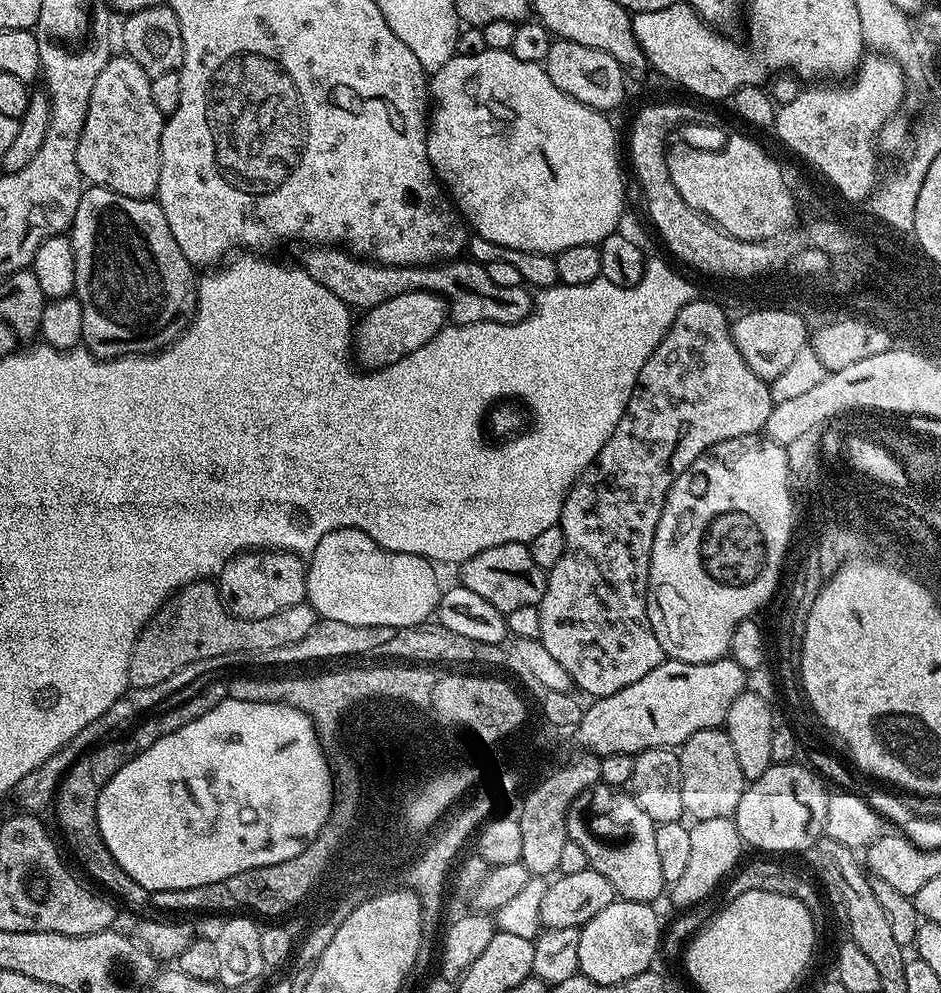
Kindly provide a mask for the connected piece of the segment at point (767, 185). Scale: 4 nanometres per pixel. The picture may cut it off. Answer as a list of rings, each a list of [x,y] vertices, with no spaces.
[[[732,136],[725,142],[724,148],[716,148],[711,152],[708,148],[691,148],[688,144],[676,144],[667,149],[668,153],[668,169],[670,170],[670,178],[674,182],[674,186],[678,186],[678,194],[682,194],[685,202],[693,208],[695,212],[703,214],[711,223],[715,224],[717,228],[725,231],[730,236],[737,236],[740,240],[762,240],[770,239],[772,235],[778,235],[787,228],[792,227],[797,223],[798,207],[795,198],[788,188],[788,178],[784,175],[784,169],[778,163],[775,164],[754,141],[748,136]]]

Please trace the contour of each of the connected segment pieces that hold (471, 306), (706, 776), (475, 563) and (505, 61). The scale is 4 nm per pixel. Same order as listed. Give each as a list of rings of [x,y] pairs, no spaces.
[[[308,246],[298,260],[330,294],[334,294],[353,310],[367,310],[386,302],[386,298],[398,298],[398,294],[433,292],[448,301],[451,319],[457,324],[474,322],[498,322],[513,324],[522,322],[531,314],[534,296],[524,286],[497,286],[486,274],[484,265],[471,258],[445,260],[438,264],[400,266],[382,264],[367,258],[357,258],[340,246]]]
[[[720,728],[698,730],[685,744],[679,745],[678,755],[685,813],[689,817],[692,815],[693,821],[735,817],[738,802],[742,802],[746,781],[727,731]]]
[[[506,542],[502,546],[490,546],[490,550],[482,550],[482,554],[474,554],[474,558],[459,565],[459,583],[466,590],[474,590],[481,598],[486,598],[490,606],[502,613],[519,610],[521,606],[539,605],[548,581],[546,570],[530,558],[527,544]]]
[[[489,50],[469,56],[455,55],[450,62],[446,62],[446,66],[442,66],[430,76],[428,157],[436,172],[436,179],[450,193],[455,207],[475,235],[503,248],[549,254],[561,252],[570,246],[599,245],[601,240],[621,227],[620,215],[624,212],[624,176],[620,173],[620,156],[616,153],[616,132],[608,119],[609,117],[597,108],[591,108],[570,98],[570,94],[562,94],[562,90],[558,90],[558,86],[550,82],[547,72],[541,65],[522,62],[522,58],[514,58],[511,50],[507,52]]]

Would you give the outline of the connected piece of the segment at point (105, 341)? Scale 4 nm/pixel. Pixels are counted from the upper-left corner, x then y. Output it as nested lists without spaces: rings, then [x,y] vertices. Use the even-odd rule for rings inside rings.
[[[95,186],[85,187],[82,198],[78,202],[78,210],[72,219],[70,229],[72,245],[74,246],[74,278],[76,291],[74,295],[82,306],[82,344],[88,351],[93,352],[97,358],[115,358],[118,356],[135,356],[137,354],[155,354],[162,348],[168,347],[173,340],[187,329],[191,318],[196,313],[196,284],[194,283],[194,269],[182,254],[178,242],[174,242],[174,234],[170,234],[170,226],[166,226],[166,214],[162,214],[159,203],[155,199],[139,200],[126,198],[109,188]]]

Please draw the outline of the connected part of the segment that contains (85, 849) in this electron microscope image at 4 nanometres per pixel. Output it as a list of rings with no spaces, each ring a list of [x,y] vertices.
[[[65,775],[61,779],[55,794],[54,809],[56,808],[56,824],[60,827],[65,842],[72,847],[77,862],[101,884],[99,887],[105,893],[115,897],[121,905],[124,903],[132,908],[140,908],[143,904],[149,904],[152,908],[175,910],[180,905],[180,895],[177,892],[147,892],[142,886],[138,886],[138,882],[134,882],[134,878],[130,878],[122,871],[118,862],[114,862],[112,855],[105,850],[100,837],[100,831],[96,825],[96,809],[89,801],[88,804],[84,801],[84,780],[80,776],[72,775]]]

